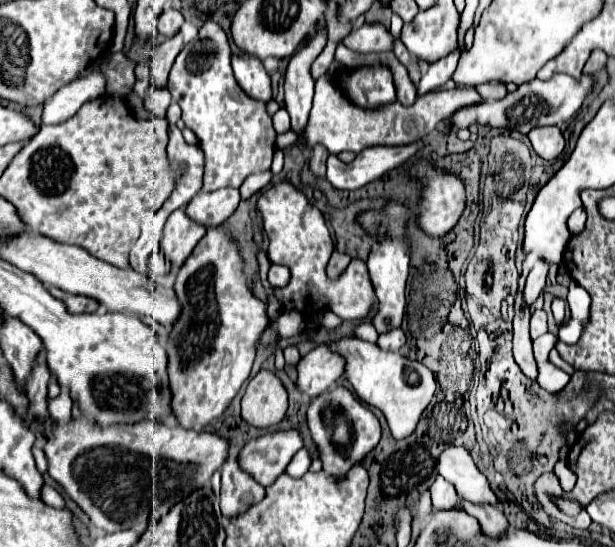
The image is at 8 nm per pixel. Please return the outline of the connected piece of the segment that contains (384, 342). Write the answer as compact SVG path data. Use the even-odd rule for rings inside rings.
M401 328L391 330L391 332L383 334L383 336L379 336L379 340L377 340L377 346L381 350L391 350L391 352L397 352L403 344L405 344L405 334L401 332Z

